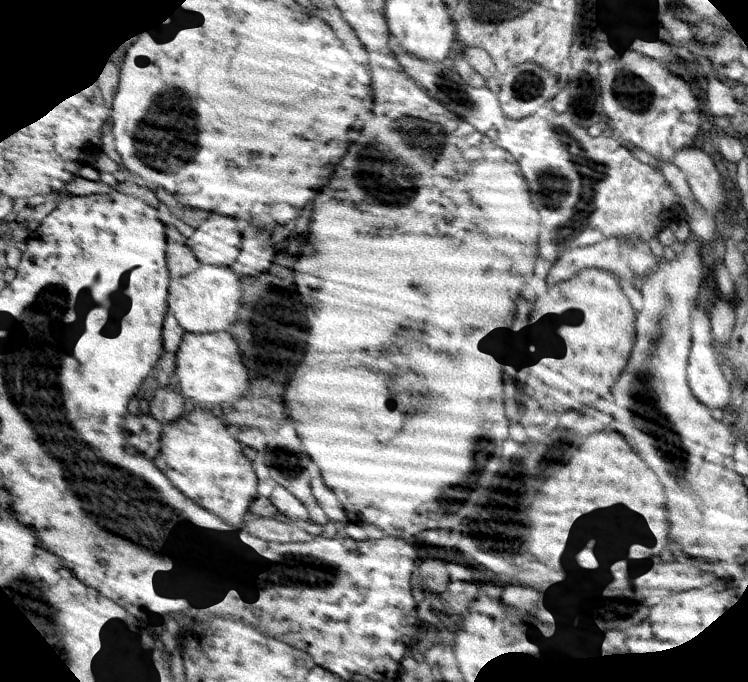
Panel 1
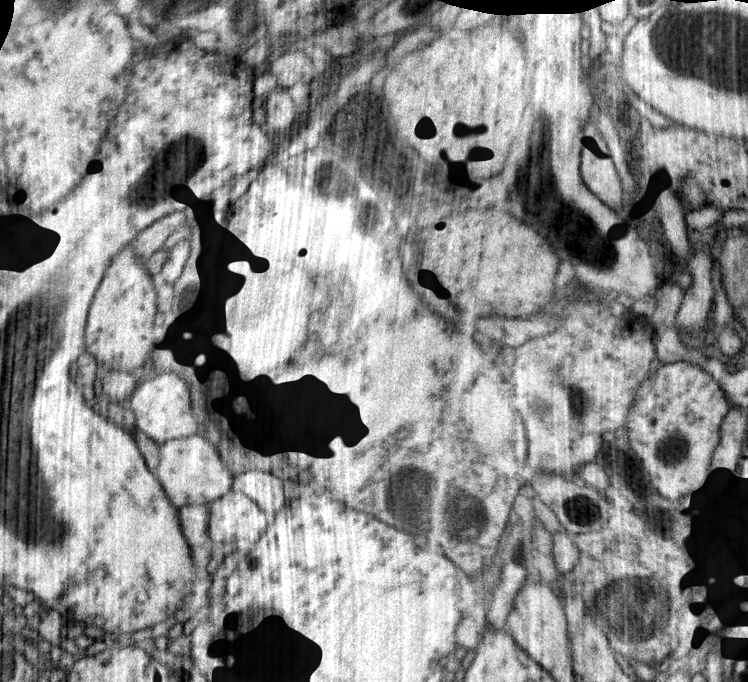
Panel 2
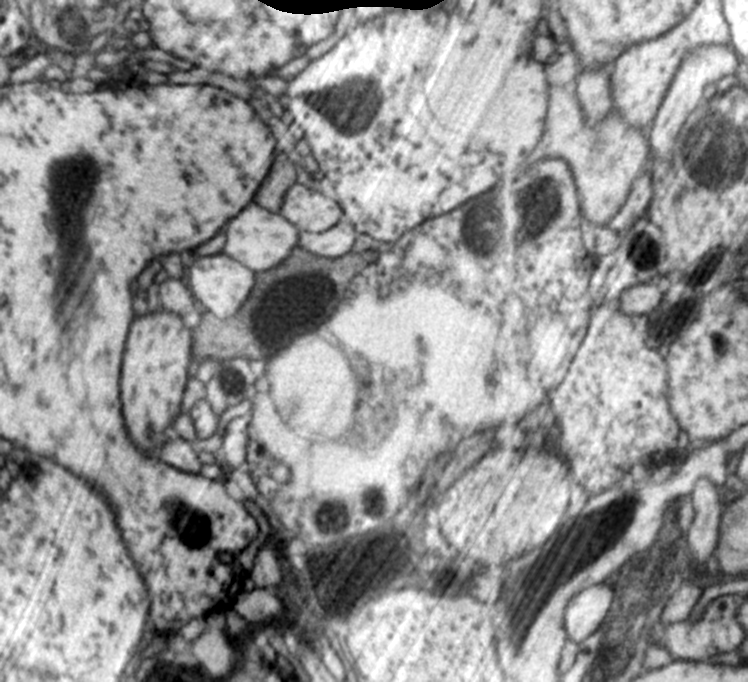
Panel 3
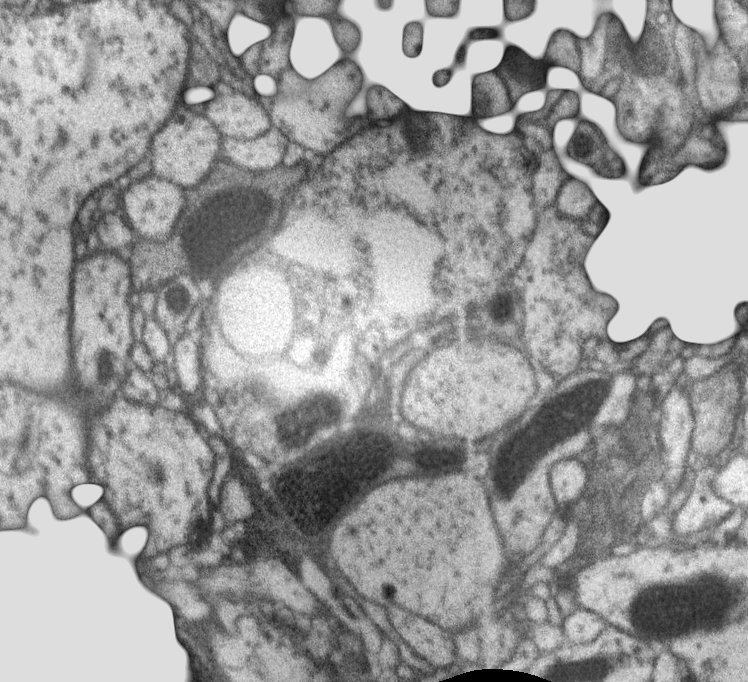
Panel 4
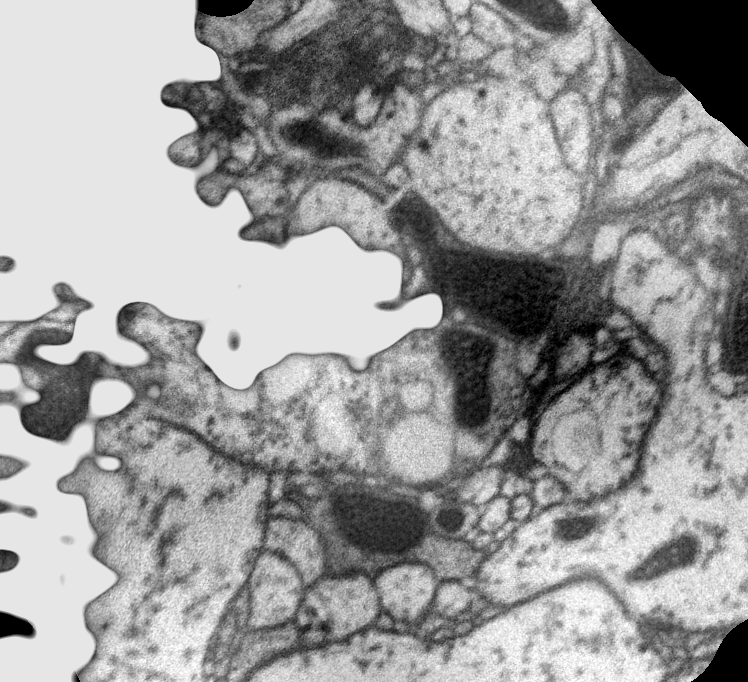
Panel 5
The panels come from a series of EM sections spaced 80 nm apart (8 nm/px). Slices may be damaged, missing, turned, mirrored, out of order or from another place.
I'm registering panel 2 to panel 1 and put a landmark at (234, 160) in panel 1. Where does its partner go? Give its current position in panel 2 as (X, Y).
(307, 583)

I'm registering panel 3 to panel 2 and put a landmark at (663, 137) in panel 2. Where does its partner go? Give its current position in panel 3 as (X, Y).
(651, 647)

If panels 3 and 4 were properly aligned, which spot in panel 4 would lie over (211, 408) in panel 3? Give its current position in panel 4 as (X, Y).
(158, 335)

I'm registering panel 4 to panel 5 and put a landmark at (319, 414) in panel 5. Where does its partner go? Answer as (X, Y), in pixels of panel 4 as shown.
(344, 239)

